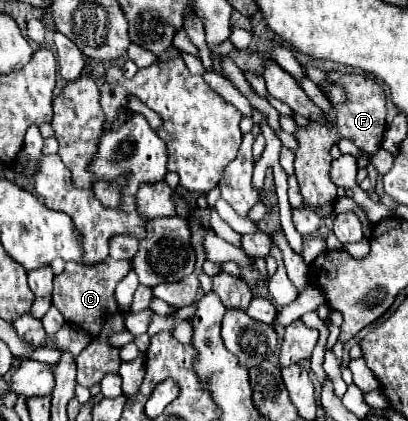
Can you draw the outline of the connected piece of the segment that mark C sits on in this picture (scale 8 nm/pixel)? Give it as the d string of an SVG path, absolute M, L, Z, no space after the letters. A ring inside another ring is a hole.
M66 263L66 269L54 277L54 295L52 303L58 307L58 311L64 315L66 321L80 325L86 333L90 333L88 347L76 357L78 365L78 377L76 381L84 387L92 387L102 381L108 373L118 373L122 359L120 359L120 347L110 345L110 335L126 331L124 325L124 309L118 307L118 301L114 299L114 275L100 275L102 263L94 267L78 265L78 263Z

